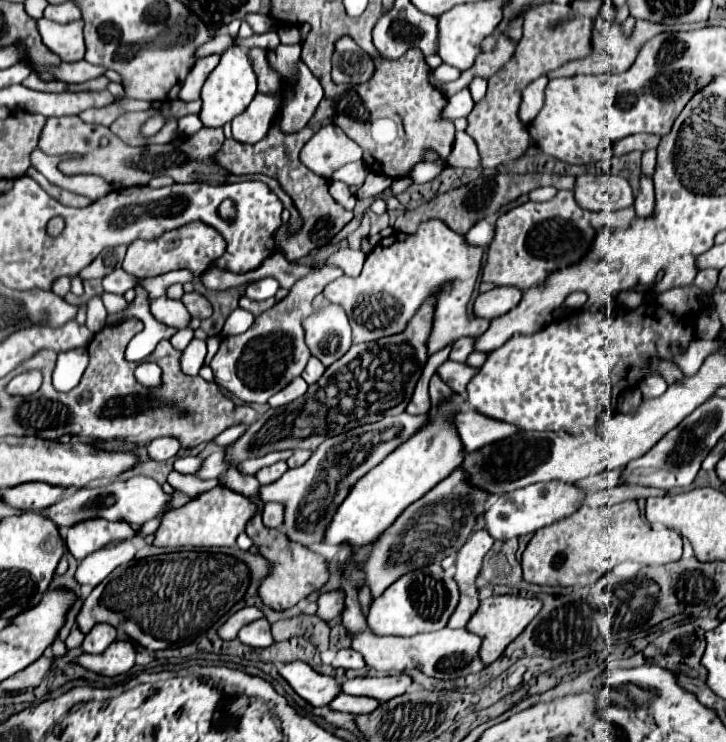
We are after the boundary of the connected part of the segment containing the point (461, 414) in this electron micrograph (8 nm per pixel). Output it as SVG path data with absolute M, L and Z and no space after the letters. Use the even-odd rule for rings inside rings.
M464 407L458 411L456 427L458 427L460 439L464 443L464 449L468 453L478 451L484 445L496 443L498 439L506 439L518 431L518 427L514 427L514 425L498 421L498 419L490 419L470 407Z

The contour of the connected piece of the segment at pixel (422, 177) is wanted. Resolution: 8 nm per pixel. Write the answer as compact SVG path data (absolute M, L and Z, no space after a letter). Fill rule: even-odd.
M416 163L410 171L410 175L406 175L406 177L416 183L426 183L426 181L432 181L440 171L442 171L442 167L438 167L434 163Z

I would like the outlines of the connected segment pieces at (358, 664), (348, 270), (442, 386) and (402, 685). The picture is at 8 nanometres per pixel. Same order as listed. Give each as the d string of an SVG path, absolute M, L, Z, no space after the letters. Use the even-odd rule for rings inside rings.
M352 647L346 649L338 649L336 657L332 661L332 667L340 667L340 669L362 669L366 663L362 659L362 655L358 651L354 651Z
M346 247L346 249L338 249L338 251L328 259L328 263L334 263L334 265L342 267L346 275L356 277L356 275L360 273L362 265L364 265L364 259L366 259L366 255L364 255L362 251L354 251L354 249Z
M434 373L434 377L430 379L430 389L428 389L428 393L430 393L432 405L438 405L440 401L444 401L446 397L450 397L450 395L452 395L450 387L448 387L446 383L442 383L442 379L440 379L440 375L438 375L438 373Z
M406 673L394 675L394 677L356 677L356 679L344 679L342 691L348 695L366 695L374 697L378 701L394 699L412 685L412 677Z

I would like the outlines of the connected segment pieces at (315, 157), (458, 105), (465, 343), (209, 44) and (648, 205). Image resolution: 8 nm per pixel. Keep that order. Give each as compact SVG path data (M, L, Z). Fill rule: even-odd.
M338 125L320 127L300 151L300 161L322 177L330 177L330 171L360 159L362 147L348 139Z
M460 89L458 93L454 93L450 99L448 99L448 105L444 109L444 117L446 119L458 119L458 117L466 117L474 107L474 101L472 101L472 95L468 89Z
M462 337L460 341L456 341L456 343L452 345L450 359L452 359L452 361L460 361L460 363L464 363L464 361L468 359L468 355L474 351L474 343L476 343L474 337Z
M224 26L212 39L210 39L210 41L206 41L202 47L198 47L198 51L196 51L196 59L200 59L200 57L206 57L206 55L211 54L222 55L228 47L234 44L234 39L229 36L227 28ZM225 35L228 35L226 37L227 45L225 45Z
M640 175L640 191L636 193L636 201L634 201L634 209L638 217L646 217L650 215L650 211L654 211L654 187L652 187L652 179L648 175Z

